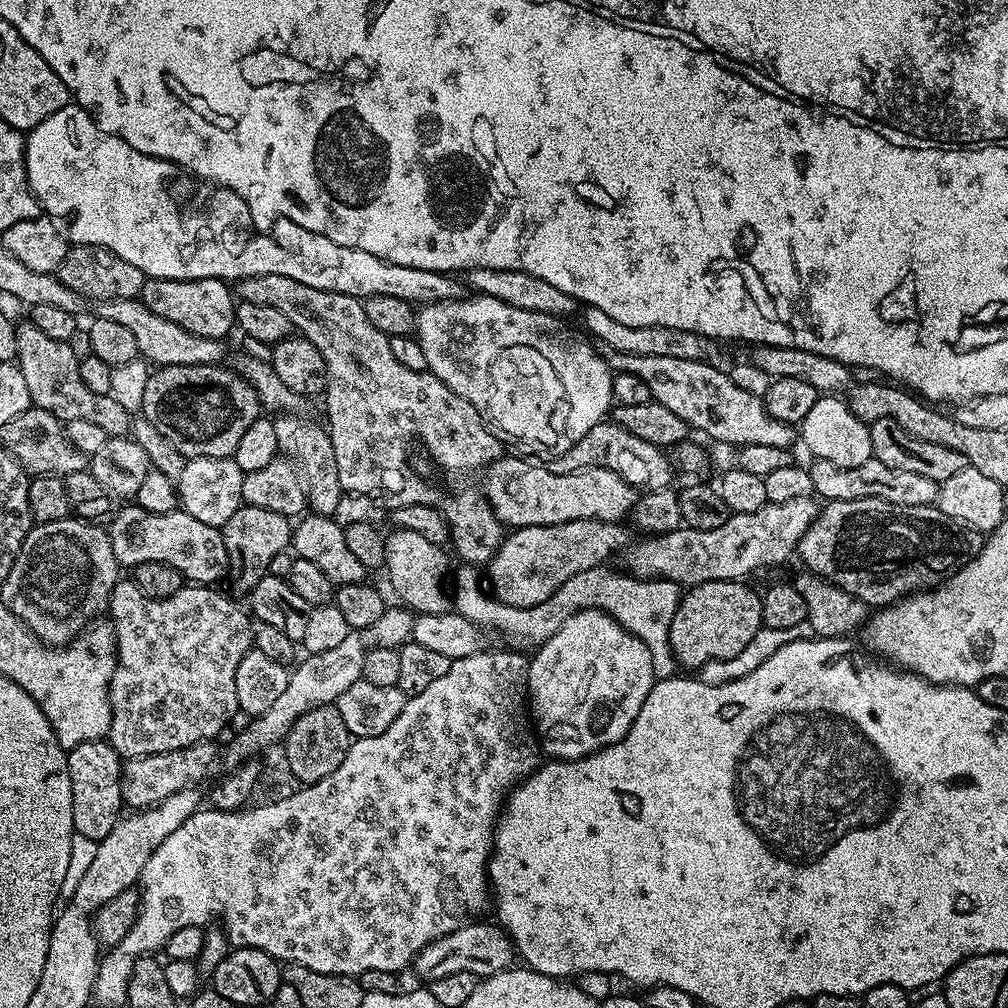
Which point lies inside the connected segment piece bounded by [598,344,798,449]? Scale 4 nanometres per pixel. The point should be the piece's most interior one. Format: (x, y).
(704, 396)

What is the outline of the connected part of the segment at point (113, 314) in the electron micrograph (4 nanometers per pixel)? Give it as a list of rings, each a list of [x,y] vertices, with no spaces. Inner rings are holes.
[[[101,300],[98,304],[98,315],[110,318],[110,322],[118,322],[127,326],[130,334],[138,342],[138,353],[152,366],[186,366],[187,364],[216,364],[223,361],[224,340],[202,338],[198,334],[190,334],[190,330],[182,330],[182,326],[174,326],[174,322],[166,322],[166,318],[158,318],[154,310],[144,305],[144,301],[135,300]]]

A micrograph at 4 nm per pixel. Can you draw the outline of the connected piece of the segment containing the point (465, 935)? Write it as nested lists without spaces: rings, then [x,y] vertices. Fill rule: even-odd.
[[[473,922],[430,942],[412,961],[411,971],[416,971],[424,979],[431,982],[438,978],[449,977],[450,974],[474,974],[477,978],[493,976],[499,972],[507,972],[514,964],[514,949],[507,931],[499,923],[480,924]]]

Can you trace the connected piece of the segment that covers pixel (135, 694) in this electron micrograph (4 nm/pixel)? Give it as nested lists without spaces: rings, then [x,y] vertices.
[[[131,578],[117,579],[114,590],[112,591],[112,597],[108,599],[110,623],[116,629],[116,669],[110,682],[112,725],[110,726],[106,739],[108,743],[114,746],[114,750],[124,760],[133,760],[139,756],[153,756],[154,754],[169,752],[170,750],[182,750],[195,744],[201,744],[204,740],[215,741],[217,739],[216,735],[222,730],[224,732],[229,727],[231,715],[237,709],[234,674],[238,674],[238,662],[242,662],[242,658],[247,652],[253,651],[253,621],[245,609],[244,613],[231,600],[231,598],[233,599],[231,595],[228,595],[229,597],[223,596],[222,593],[216,591],[220,590],[212,586],[185,586],[178,590],[178,594],[174,594],[170,598],[155,600],[146,594],[142,594],[142,590],[138,590],[138,586]]]

